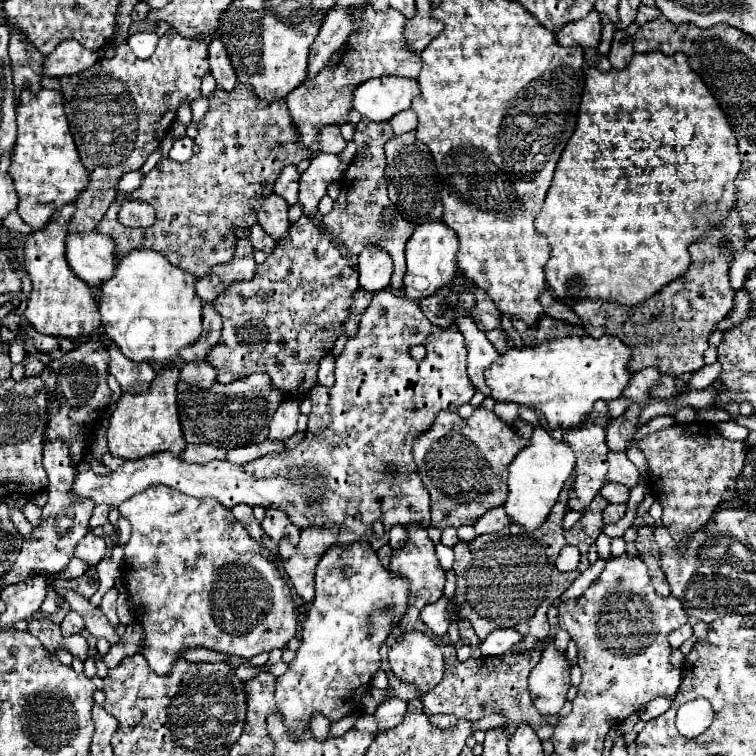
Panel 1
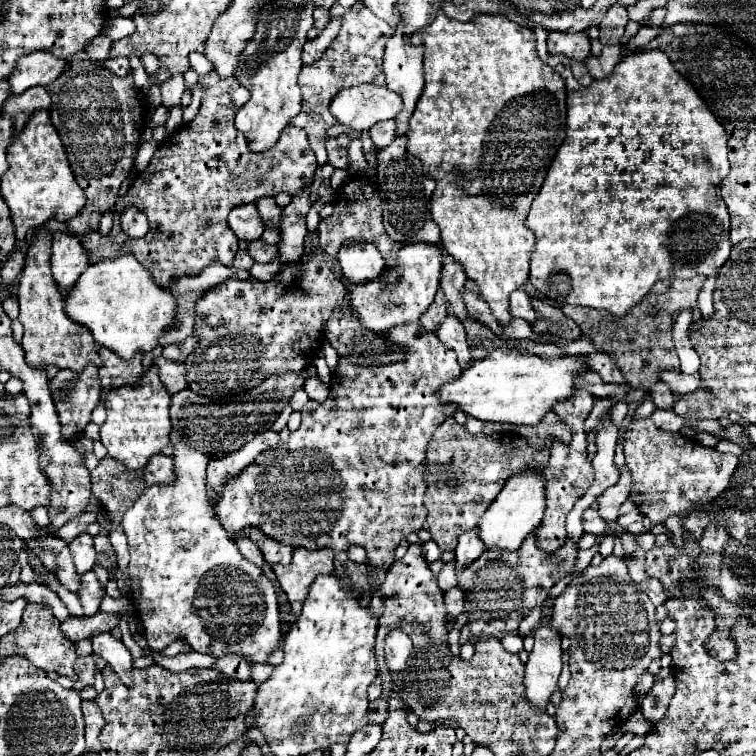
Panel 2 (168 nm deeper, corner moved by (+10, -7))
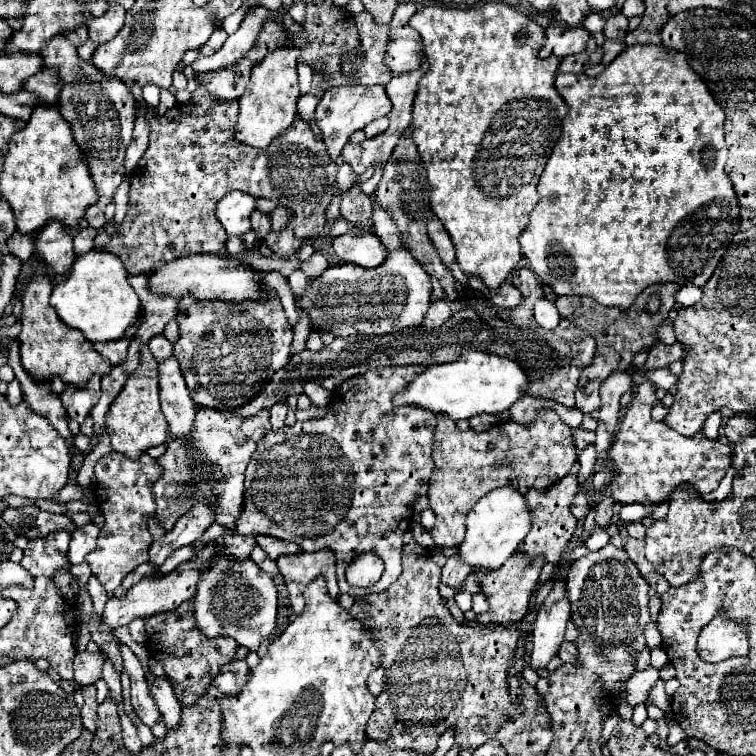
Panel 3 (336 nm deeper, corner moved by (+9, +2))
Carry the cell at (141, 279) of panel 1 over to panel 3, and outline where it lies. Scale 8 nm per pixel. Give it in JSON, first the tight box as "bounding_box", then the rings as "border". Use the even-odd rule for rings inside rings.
{"bounding_box":[51,252,141,342],"border":[[[87,252],[79,256],[71,268],[71,274],[55,284],[51,304],[55,306],[59,318],[85,334],[91,342],[119,340],[125,330],[139,322],[141,318],[141,300],[129,284],[129,272],[123,260],[111,252]]]}

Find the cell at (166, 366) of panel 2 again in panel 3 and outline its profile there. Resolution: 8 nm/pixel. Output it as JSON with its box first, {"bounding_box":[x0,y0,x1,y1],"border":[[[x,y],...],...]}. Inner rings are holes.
{"bounding_box":[149,334,173,360],"border":[[[163,334],[153,336],[149,340],[149,348],[151,348],[151,352],[153,352],[153,356],[157,360],[167,360],[167,356],[173,356],[173,346],[171,346],[171,342]]]}

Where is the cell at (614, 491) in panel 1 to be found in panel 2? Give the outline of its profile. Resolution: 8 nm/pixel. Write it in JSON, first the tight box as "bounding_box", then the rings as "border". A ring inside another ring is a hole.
{"bounding_box":[598,467,632,521],"border":[[[627,467],[620,472],[620,479],[614,487],[606,489],[600,497],[598,497],[598,513],[604,521],[616,521],[618,519],[618,509],[620,505],[628,499],[628,491],[631,489],[632,477]]]}

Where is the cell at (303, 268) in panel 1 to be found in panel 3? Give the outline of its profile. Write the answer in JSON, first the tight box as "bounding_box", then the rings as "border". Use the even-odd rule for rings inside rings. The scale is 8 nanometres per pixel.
{"bounding_box":[173,290,293,408],"border":[[[271,290],[271,296],[265,300],[245,300],[245,302],[225,302],[225,300],[195,300],[191,294],[183,296],[179,302],[179,340],[175,342],[173,356],[177,358],[183,378],[187,382],[189,394],[197,406],[207,408],[231,408],[243,404],[247,398],[239,396],[239,384],[251,386],[255,382],[265,382],[271,374],[287,364],[291,358],[293,328],[285,318],[277,294]]]}

